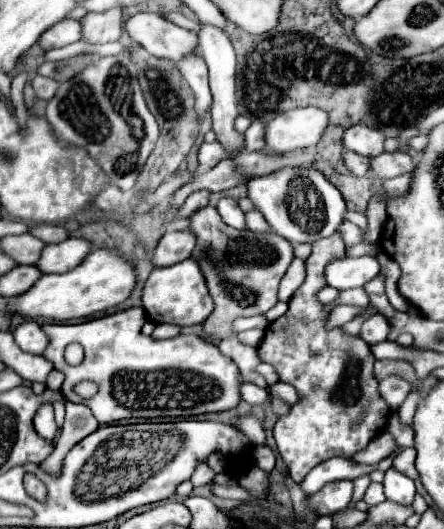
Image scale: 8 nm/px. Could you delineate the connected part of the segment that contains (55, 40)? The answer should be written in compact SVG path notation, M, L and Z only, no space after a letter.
M62 20L62 22L50 26L50 30L46 30L46 34L42 34L38 44L42 50L50 50L50 48L62 48L66 44L72 44L78 38L80 38L80 22Z

